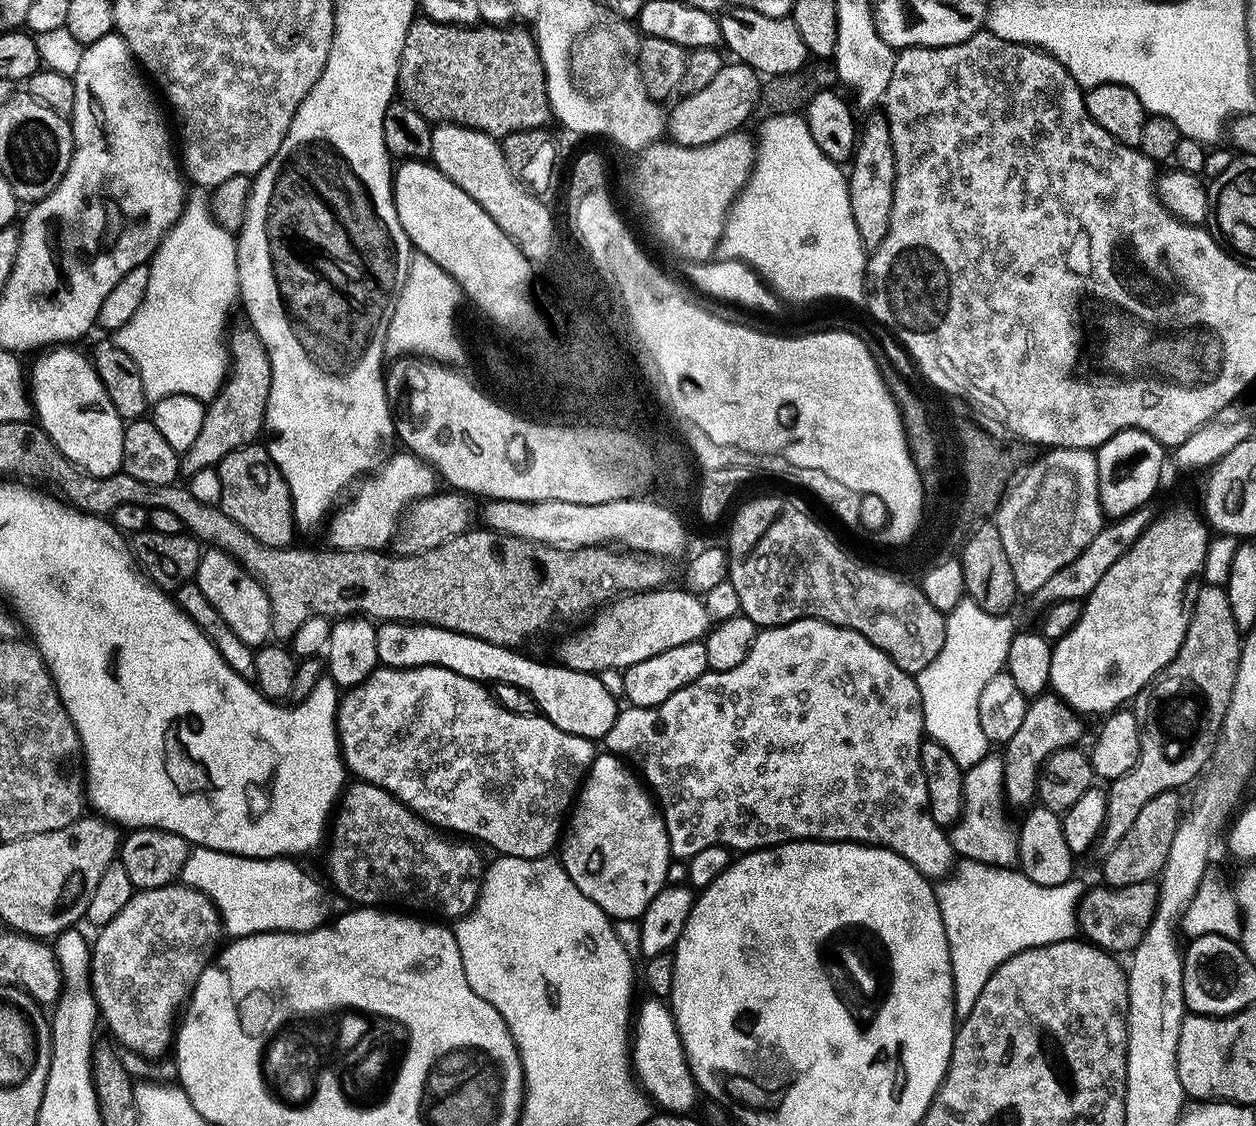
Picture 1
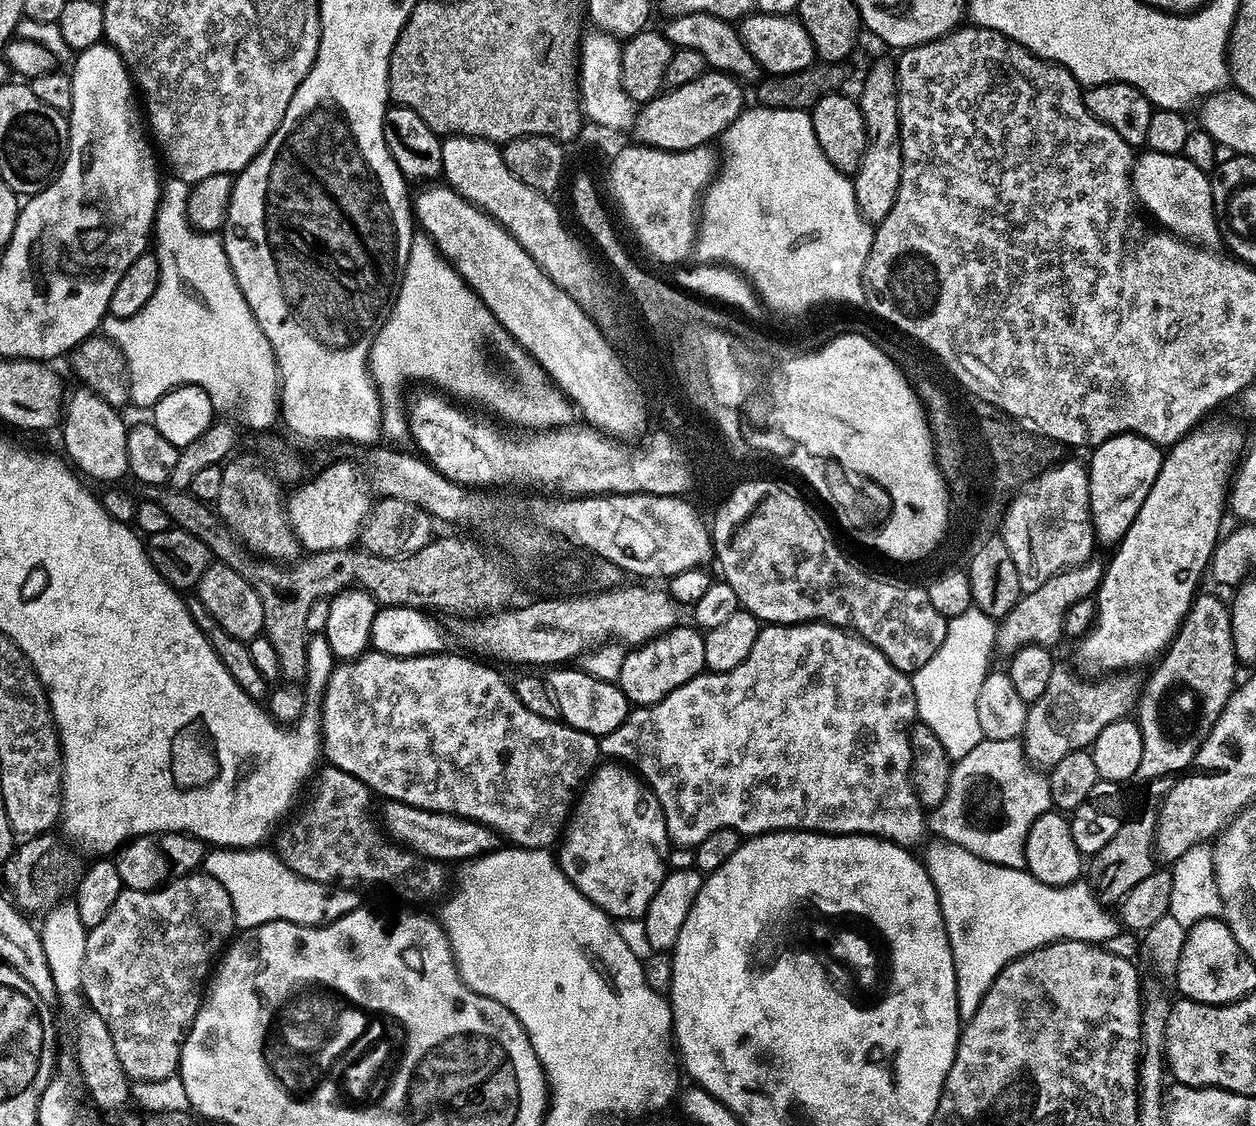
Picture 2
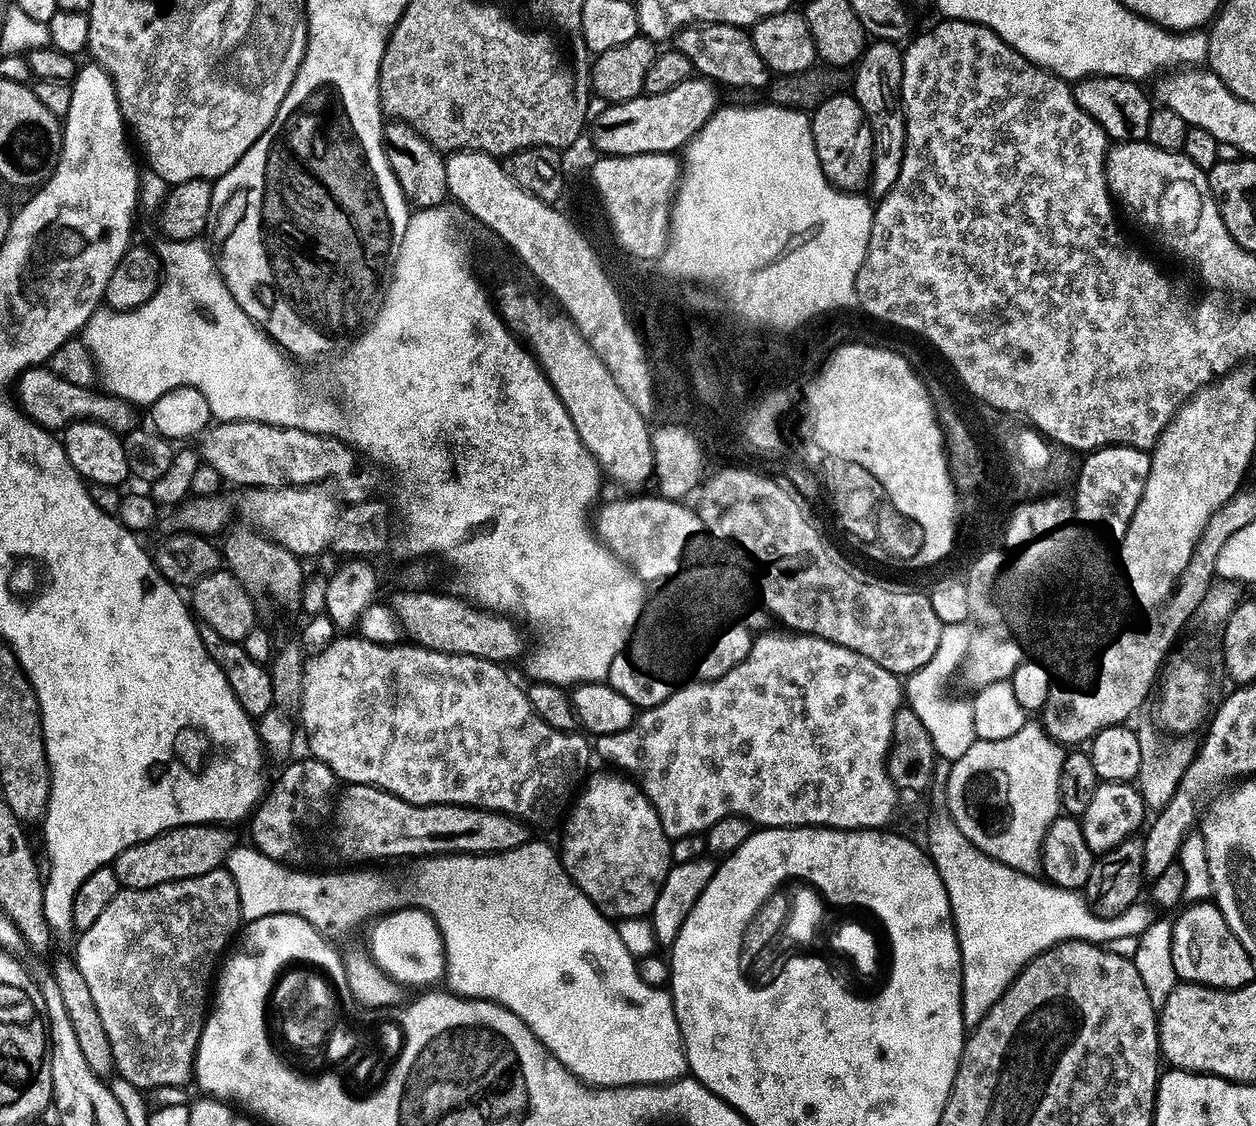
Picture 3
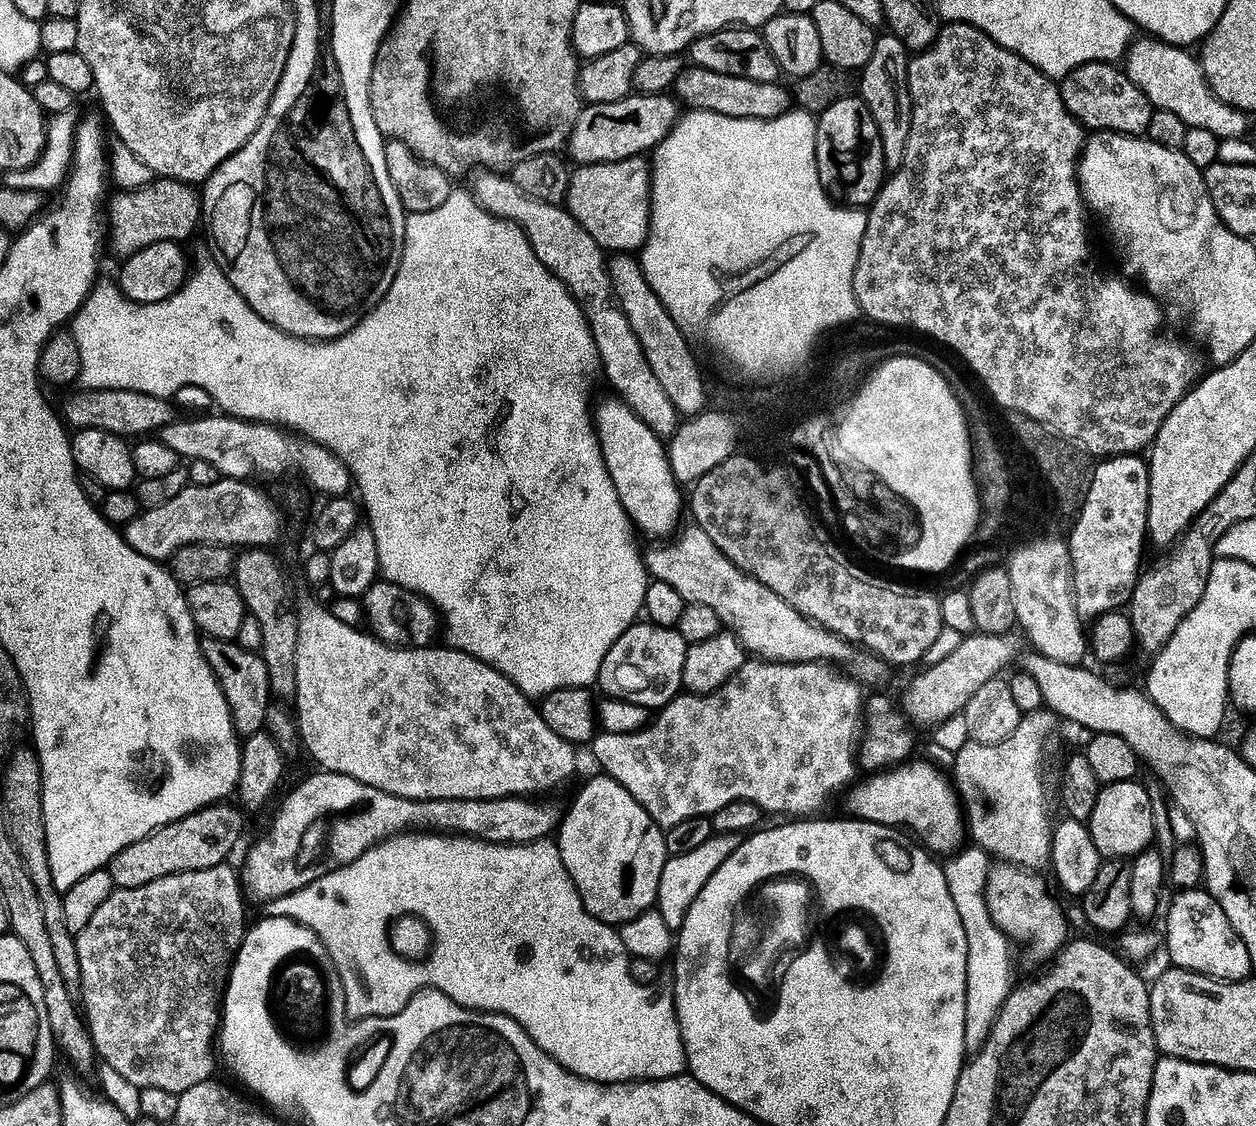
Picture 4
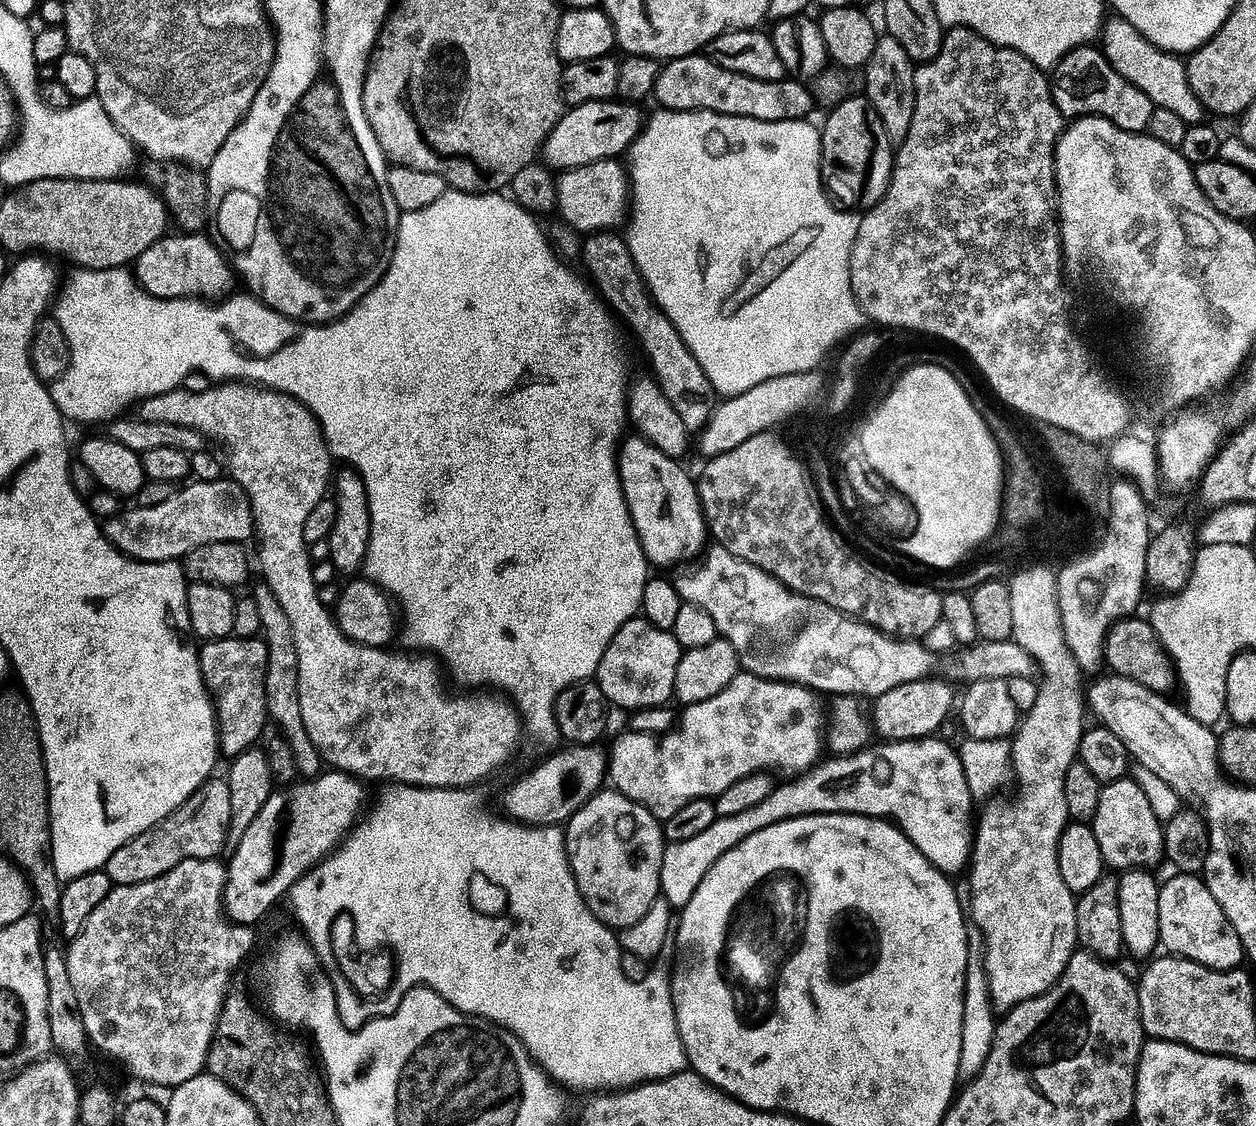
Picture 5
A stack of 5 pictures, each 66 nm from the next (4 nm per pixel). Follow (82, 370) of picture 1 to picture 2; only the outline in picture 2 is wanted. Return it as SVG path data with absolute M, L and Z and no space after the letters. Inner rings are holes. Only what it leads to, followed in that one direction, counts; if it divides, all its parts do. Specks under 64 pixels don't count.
M87 390L79 391L74 393L73 396L71 393L70 403L66 408L66 419L62 424L62 429L64 428L64 444L68 447L67 459L89 481L101 480L104 486L115 485L120 482L123 476L127 477L129 475L129 425L124 424L123 418L120 417L123 415L117 409L111 408L102 397Z

